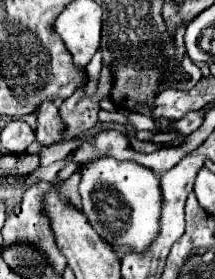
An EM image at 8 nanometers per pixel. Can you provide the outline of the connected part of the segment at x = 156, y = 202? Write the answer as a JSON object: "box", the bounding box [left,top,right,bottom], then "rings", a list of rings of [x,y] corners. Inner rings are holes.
{"box":[79,156,163,254],"rings":[[[101,156],[79,168],[81,210],[95,232],[111,246],[127,246],[133,254],[143,254],[159,236],[159,216],[163,192],[159,190],[157,174],[133,160],[115,160]]]}

